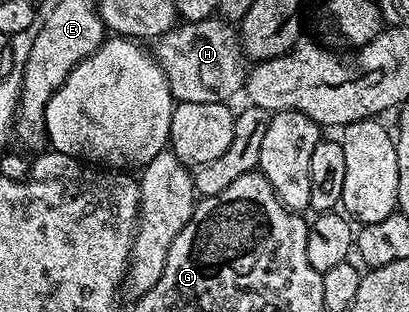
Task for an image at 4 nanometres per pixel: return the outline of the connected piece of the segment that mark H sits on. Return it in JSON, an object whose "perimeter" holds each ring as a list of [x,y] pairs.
{"perimeter":[[[211,17],[195,23],[183,22],[171,31],[153,40],[152,54],[160,69],[168,77],[170,91],[178,103],[226,103],[234,94],[243,90],[248,72],[248,60],[242,54],[239,32],[221,17]]]}

